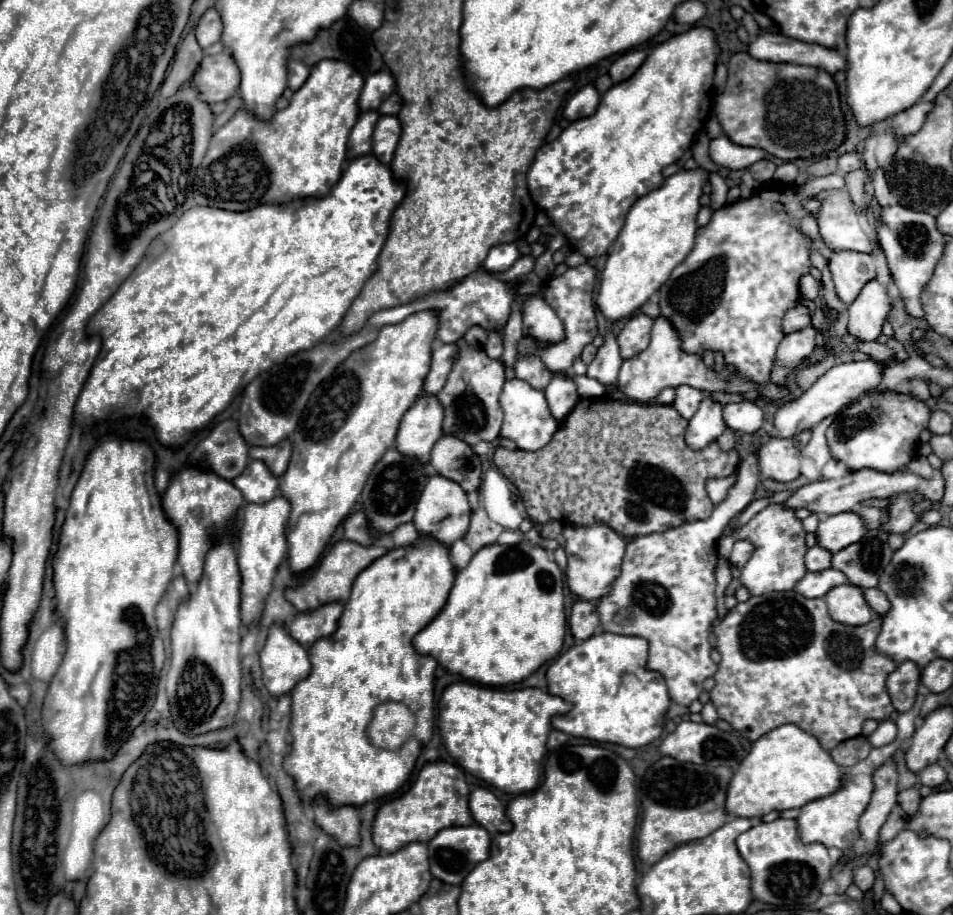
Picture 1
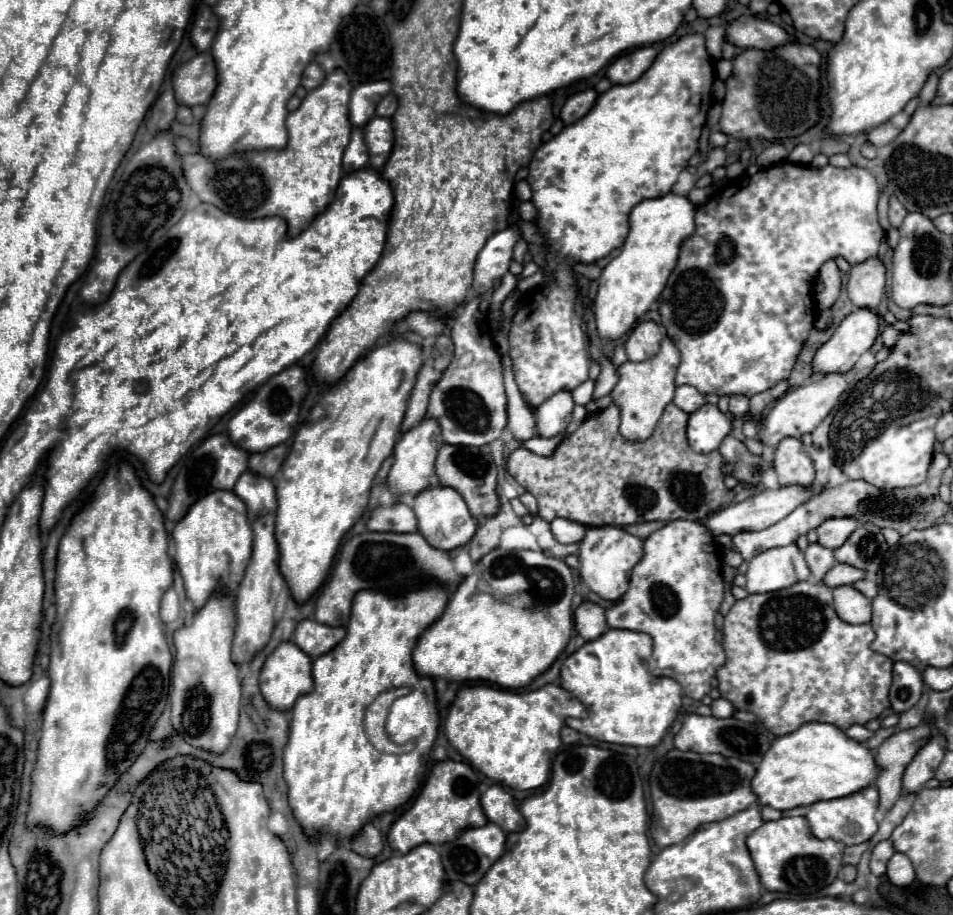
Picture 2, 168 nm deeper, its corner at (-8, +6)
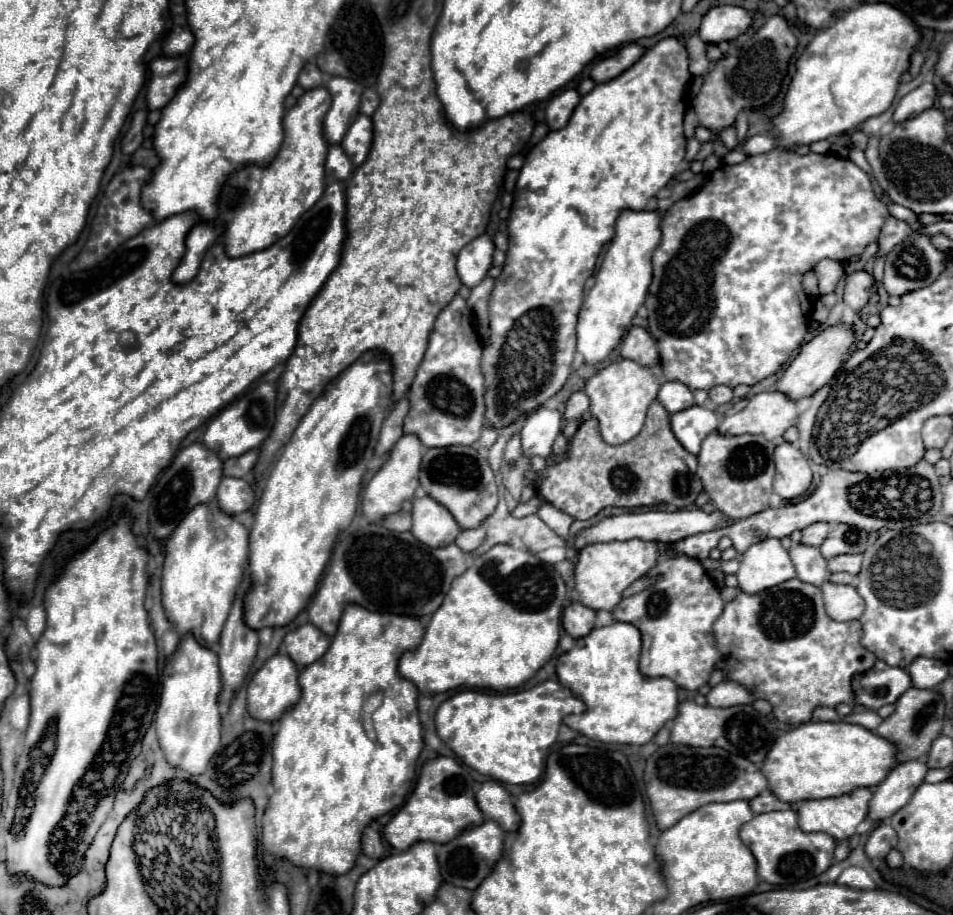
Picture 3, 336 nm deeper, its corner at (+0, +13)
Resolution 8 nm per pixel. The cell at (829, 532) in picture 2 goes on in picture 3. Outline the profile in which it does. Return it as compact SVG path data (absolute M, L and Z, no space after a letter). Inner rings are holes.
M816 522L808 528L802 530L802 544L808 544L808 546L820 546L824 542L824 538L828 536L830 532L830 524L826 522Z

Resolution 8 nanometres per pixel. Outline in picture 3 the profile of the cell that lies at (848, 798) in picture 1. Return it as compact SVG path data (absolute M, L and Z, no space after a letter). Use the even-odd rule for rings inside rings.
M856 788L838 798L806 800L800 804L800 828L804 832L826 832L836 840L850 838L856 826L868 816L870 788Z

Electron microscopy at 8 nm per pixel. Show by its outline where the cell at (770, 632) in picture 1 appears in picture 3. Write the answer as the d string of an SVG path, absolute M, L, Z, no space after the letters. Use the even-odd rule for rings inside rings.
M792 578L784 584L778 584L762 594L740 594L724 606L724 612L714 622L716 646L730 658L724 658L728 668L724 670L726 680L746 686L756 698L762 698L772 704L772 714L784 724L802 724L810 722L812 714L820 706L836 708L838 704L854 706L854 692L850 690L852 678L870 670L876 662L876 656L870 654L860 644L862 626L858 620L836 622L832 620L822 602L822 592L818 586L810 586L798 578Z

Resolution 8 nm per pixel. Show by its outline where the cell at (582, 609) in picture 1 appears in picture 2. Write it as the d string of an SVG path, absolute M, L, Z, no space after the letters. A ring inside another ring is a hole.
M584 601L576 611L574 611L574 627L578 631L580 637L584 637L586 641L594 641L598 639L606 629L606 617L604 617L604 609L596 603Z

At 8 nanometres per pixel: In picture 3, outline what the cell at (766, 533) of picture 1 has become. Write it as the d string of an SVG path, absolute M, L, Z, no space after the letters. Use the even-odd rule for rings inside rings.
M766 538L758 544L752 544L742 554L740 570L736 574L738 588L748 594L778 586L794 576L796 570L790 560L790 554L776 538Z

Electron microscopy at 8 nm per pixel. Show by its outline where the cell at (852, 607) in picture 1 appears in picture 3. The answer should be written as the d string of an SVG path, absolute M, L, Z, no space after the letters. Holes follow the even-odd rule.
M824 582L822 584L822 594L824 594L826 612L832 620L838 620L838 622L856 620L864 612L864 600L856 592L854 586Z

